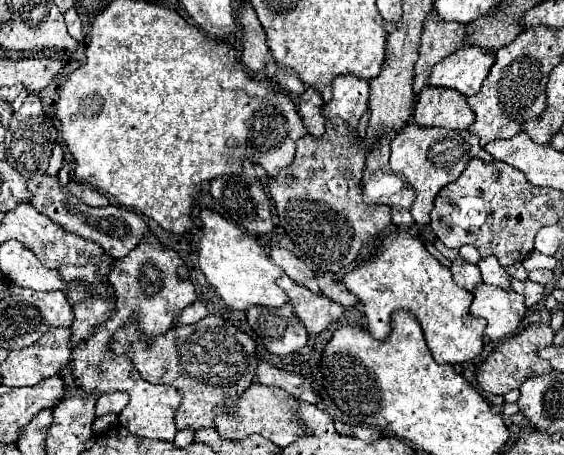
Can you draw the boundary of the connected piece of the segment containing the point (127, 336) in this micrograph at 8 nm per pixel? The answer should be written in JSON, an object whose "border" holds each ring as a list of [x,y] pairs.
{"border":[[[208,315],[194,325],[172,327],[154,339],[146,339],[138,331],[138,321],[132,317],[128,325],[114,333],[110,345],[115,353],[132,359],[142,379],[168,383],[180,391],[182,405],[176,411],[178,429],[216,429],[216,407],[222,407],[226,399],[236,401],[254,383],[258,369],[256,343],[230,321],[216,315]]]}

